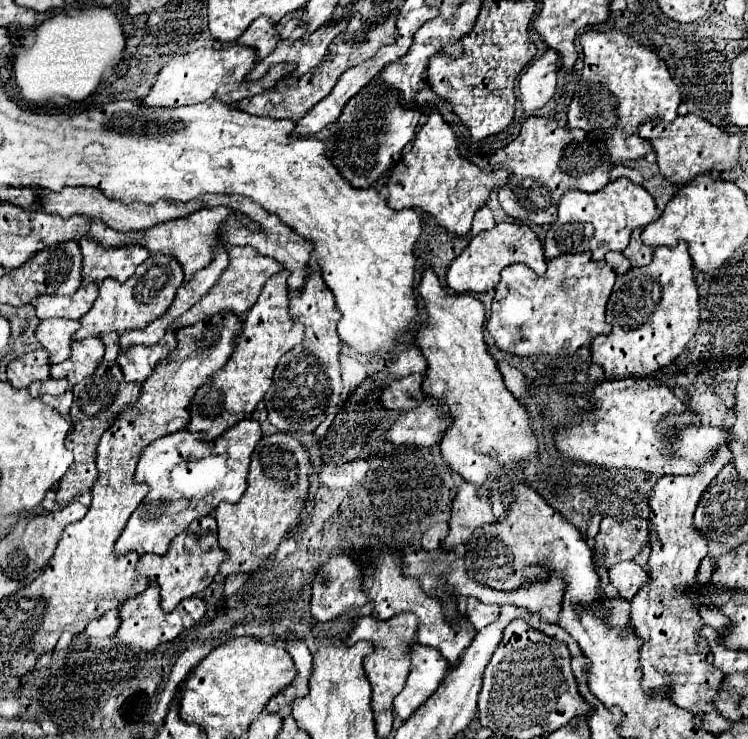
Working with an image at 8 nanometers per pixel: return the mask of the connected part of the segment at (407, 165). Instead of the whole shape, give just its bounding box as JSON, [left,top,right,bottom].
[388,110,508,238]

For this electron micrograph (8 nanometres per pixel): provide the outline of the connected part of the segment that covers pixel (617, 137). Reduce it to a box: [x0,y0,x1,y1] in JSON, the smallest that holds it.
[568,30,680,162]

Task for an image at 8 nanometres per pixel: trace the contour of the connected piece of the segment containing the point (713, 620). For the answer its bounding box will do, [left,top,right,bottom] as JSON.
[700,602,728,630]

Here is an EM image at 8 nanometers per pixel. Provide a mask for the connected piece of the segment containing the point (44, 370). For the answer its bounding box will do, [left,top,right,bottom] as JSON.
[6,348,50,388]

